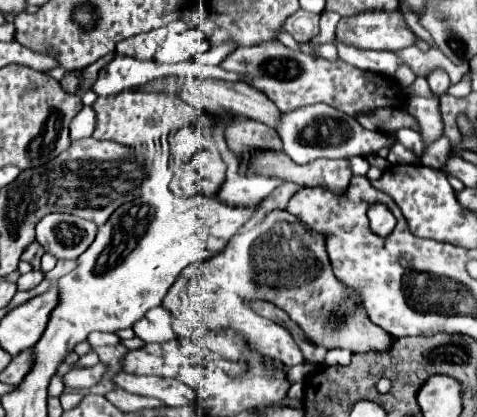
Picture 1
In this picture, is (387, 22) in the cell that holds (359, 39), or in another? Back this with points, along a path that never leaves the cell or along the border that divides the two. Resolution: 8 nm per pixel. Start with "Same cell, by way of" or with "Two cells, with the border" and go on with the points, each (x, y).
Same cell, by way of (367, 37)

